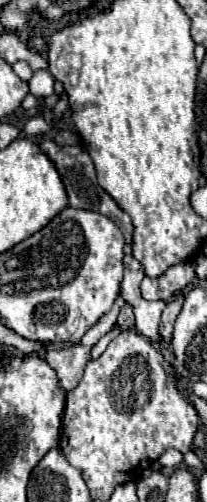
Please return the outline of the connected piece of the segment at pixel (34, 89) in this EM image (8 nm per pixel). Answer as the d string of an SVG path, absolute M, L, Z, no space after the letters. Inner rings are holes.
M41 69L41 71L33 73L33 77L29 81L29 93L35 97L49 97L55 93L53 85L55 85L55 79L51 77L51 73Z

